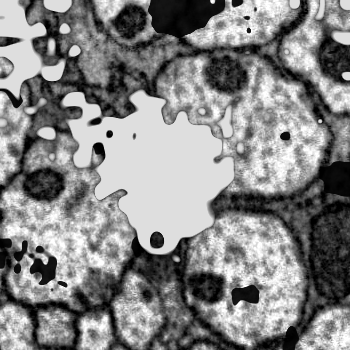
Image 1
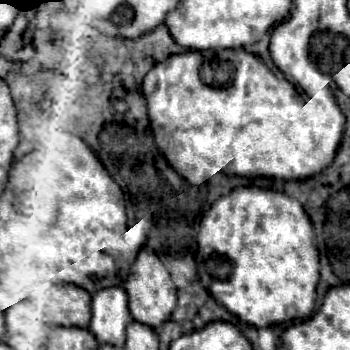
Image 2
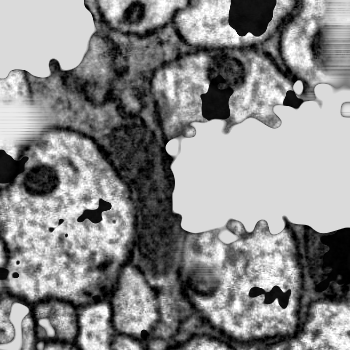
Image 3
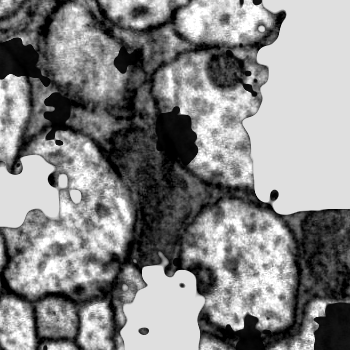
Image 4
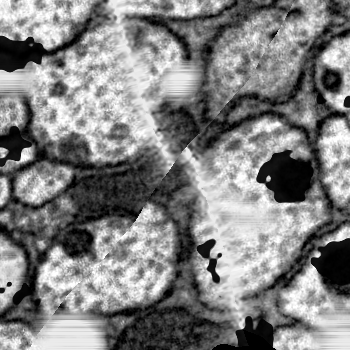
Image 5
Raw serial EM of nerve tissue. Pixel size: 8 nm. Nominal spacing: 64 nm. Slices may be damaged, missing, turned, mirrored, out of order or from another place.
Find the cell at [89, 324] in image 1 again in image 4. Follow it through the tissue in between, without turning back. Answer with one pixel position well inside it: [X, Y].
[97, 323]

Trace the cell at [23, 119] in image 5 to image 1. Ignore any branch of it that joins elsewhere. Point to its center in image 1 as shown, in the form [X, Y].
[55, 326]

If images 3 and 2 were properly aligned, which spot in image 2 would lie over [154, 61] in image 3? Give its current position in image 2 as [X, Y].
[145, 60]

